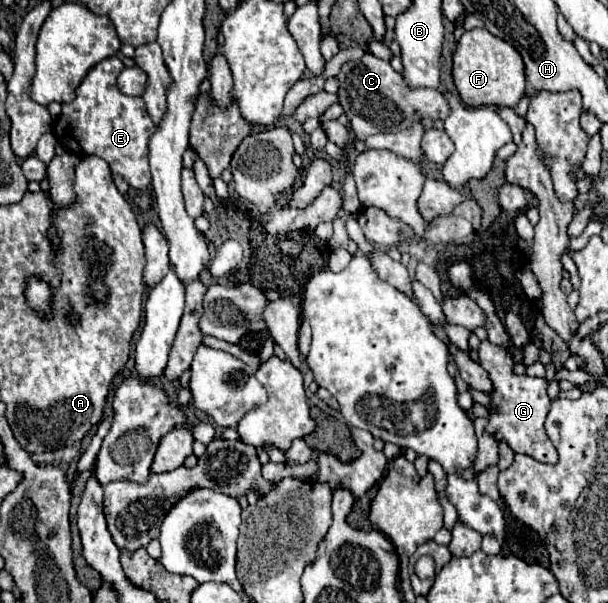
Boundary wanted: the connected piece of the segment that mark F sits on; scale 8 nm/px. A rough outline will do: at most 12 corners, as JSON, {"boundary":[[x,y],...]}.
{"boundary":[[486,28],[462,34],[452,78],[466,106],[514,108],[518,52]]}

